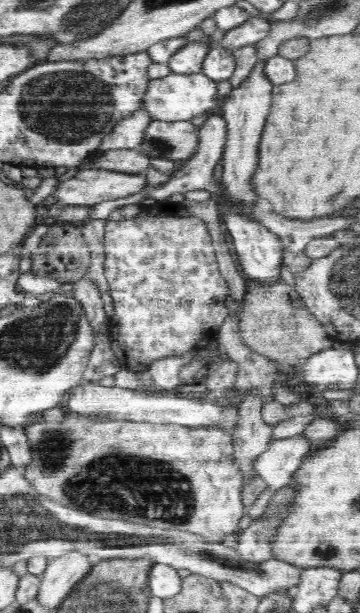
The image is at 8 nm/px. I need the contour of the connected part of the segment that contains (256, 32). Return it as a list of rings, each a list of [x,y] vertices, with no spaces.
[[[251,16],[239,27],[224,32],[221,39],[216,39],[216,43],[218,43],[219,48],[232,51],[246,45],[256,44],[267,37],[270,29],[270,20]]]

